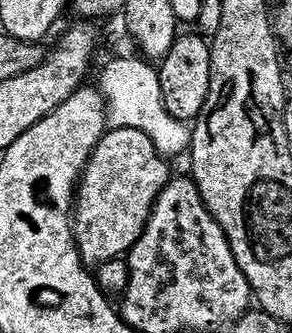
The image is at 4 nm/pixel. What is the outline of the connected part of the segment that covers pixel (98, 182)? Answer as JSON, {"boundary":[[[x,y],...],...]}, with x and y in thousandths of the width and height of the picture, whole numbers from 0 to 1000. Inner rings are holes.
{"boundary":[[[418,378],[390,381],[363,390],[318,444],[260,565],[247,688],[277,778],[305,808],[342,805],[432,754],[435,736],[483,694],[483,664],[497,658],[517,598],[551,574],[558,550],[534,544],[545,468],[507,414],[452,396],[435,417]]]}

